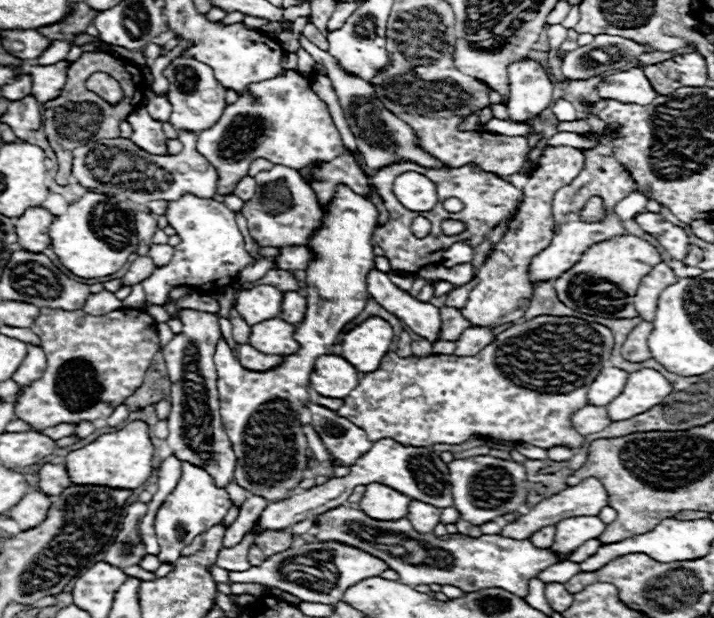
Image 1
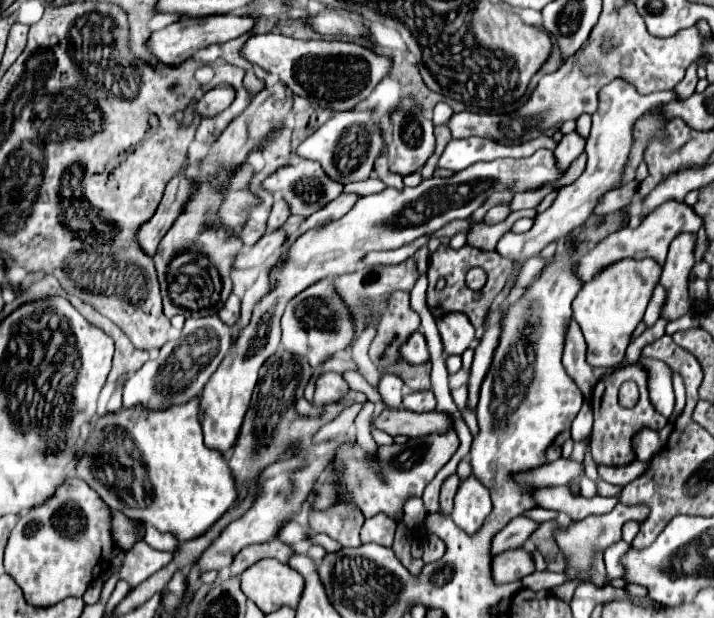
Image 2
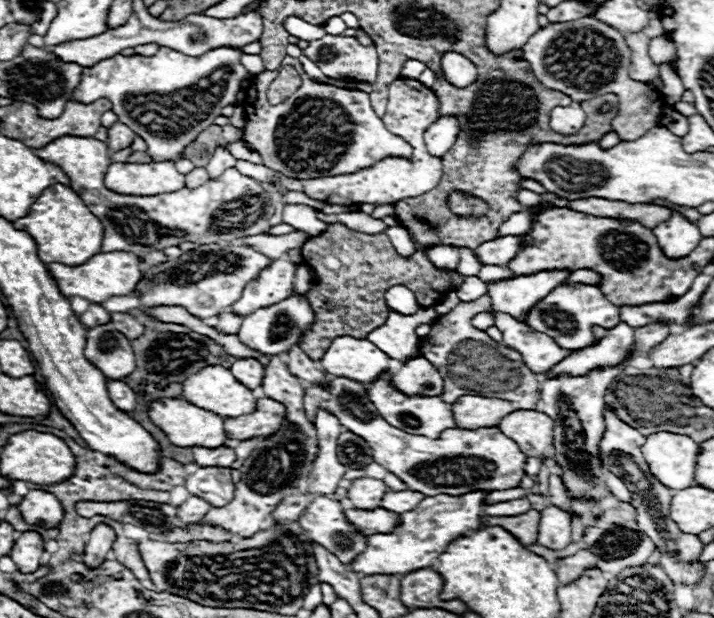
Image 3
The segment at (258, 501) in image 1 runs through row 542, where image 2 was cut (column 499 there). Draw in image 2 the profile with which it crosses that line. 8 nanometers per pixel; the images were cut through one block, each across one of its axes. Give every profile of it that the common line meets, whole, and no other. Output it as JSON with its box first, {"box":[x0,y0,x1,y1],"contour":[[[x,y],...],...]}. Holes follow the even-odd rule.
{"box":[468,210,538,250],"contour":[[[518,210],[518,212],[512,212],[508,216],[506,222],[500,222],[496,226],[488,226],[484,222],[472,222],[470,228],[468,228],[468,244],[470,246],[476,246],[480,250],[494,250],[496,248],[496,240],[518,220],[518,218],[536,218],[538,212],[534,210]]]}

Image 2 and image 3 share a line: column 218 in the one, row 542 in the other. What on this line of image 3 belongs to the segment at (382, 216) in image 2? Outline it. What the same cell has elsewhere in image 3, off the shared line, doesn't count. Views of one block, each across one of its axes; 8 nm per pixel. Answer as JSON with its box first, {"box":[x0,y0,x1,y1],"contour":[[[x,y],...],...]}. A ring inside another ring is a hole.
{"box":[350,492,488,574],"contour":[[[470,492],[468,496],[428,496],[412,512],[400,514],[400,526],[388,534],[372,534],[366,538],[366,550],[350,564],[350,570],[372,574],[406,574],[434,566],[436,558],[446,552],[448,544],[468,530],[480,526],[482,498],[488,492]]]}

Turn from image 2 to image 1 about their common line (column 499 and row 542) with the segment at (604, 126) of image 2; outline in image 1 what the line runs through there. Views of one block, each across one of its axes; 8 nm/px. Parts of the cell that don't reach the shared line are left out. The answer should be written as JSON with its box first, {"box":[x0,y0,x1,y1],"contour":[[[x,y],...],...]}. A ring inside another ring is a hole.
{"box":[216,534,254,572],"contour":[[[248,534],[238,546],[234,548],[222,548],[216,560],[216,566],[228,570],[228,572],[242,572],[250,568],[248,562],[248,548],[254,544],[254,536]]]}

